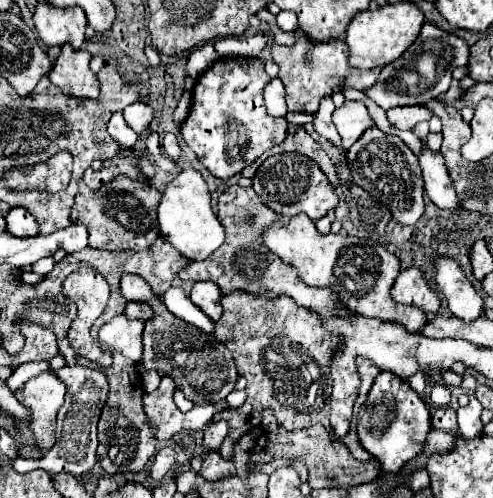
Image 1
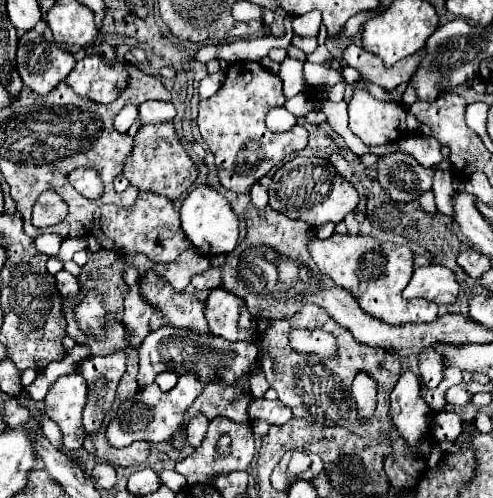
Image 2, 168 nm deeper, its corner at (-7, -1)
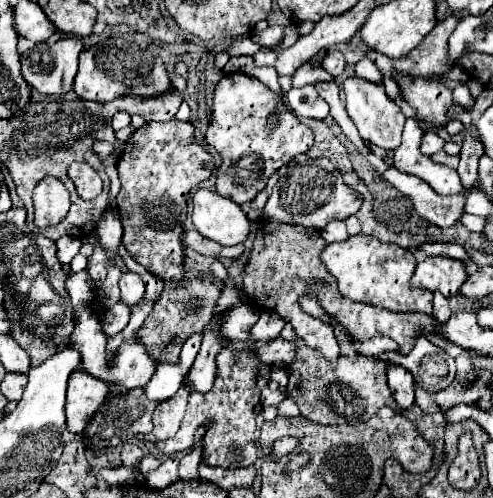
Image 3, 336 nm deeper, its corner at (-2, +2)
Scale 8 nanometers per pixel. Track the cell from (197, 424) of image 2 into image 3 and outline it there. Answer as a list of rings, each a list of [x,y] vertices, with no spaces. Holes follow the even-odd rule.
[[[200,427],[196,431],[196,445],[194,449],[180,459],[180,479],[194,479],[198,477],[198,465],[200,465],[200,435],[204,433],[204,429]]]

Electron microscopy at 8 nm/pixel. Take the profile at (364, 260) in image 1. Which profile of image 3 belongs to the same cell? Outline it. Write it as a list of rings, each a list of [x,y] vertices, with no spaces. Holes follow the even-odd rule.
[[[356,235],[348,241],[326,245],[322,263],[336,277],[340,293],[352,301],[384,307],[390,311],[418,311],[432,315],[432,291],[410,285],[412,273],[416,269],[416,259],[408,249],[392,243],[382,243],[376,237]]]

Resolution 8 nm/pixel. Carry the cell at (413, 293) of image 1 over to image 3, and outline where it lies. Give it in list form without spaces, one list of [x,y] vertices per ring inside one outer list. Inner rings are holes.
[[[426,257],[416,265],[412,285],[440,291],[444,297],[452,297],[460,291],[466,279],[466,263],[452,257]]]

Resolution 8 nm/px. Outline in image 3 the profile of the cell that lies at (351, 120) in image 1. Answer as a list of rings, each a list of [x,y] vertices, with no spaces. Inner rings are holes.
[[[348,77],[342,87],[346,93],[346,111],[352,117],[352,121],[356,123],[360,137],[378,145],[378,147],[396,149],[400,145],[406,117],[402,115],[400,107],[388,99],[384,85],[382,83],[370,83],[370,81],[358,79],[358,77]]]

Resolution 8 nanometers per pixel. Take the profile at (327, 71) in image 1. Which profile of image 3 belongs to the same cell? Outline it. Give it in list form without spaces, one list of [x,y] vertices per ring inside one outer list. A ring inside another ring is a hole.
[[[446,17],[444,21],[438,21],[438,25],[426,35],[422,45],[412,49],[406,57],[390,59],[382,53],[370,51],[368,57],[374,61],[374,65],[390,77],[390,71],[404,71],[410,77],[428,77],[428,75],[442,75],[452,69],[450,57],[448,57],[448,37],[456,29],[460,19]]]

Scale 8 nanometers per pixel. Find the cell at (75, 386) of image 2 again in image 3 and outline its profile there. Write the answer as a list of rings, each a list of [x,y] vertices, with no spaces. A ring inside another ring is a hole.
[[[76,371],[68,381],[68,401],[66,401],[66,417],[68,431],[82,433],[86,423],[92,419],[96,409],[106,401],[110,389],[104,381],[92,377],[86,371]]]

